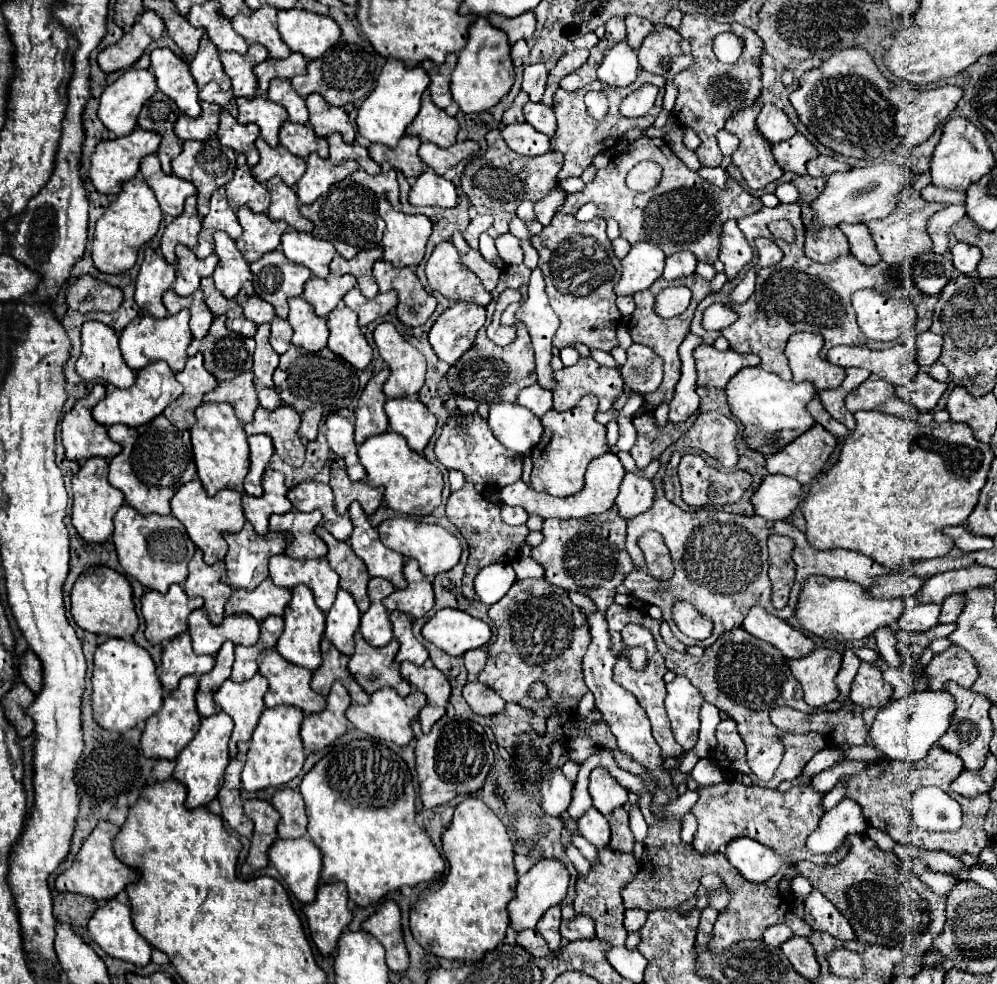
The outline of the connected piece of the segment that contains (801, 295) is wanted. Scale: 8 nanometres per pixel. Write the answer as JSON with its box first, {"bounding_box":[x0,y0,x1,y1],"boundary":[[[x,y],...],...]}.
{"bounding_box":[692,204,938,380],"boundary":[[[792,204],[792,208],[780,208],[780,216],[792,216],[792,226],[796,230],[796,240],[794,244],[784,244],[780,240],[776,240],[780,244],[780,248],[784,250],[784,258],[780,260],[780,264],[776,268],[762,268],[758,270],[758,278],[756,278],[756,290],[754,294],[744,302],[734,306],[734,312],[738,312],[738,320],[724,328],[724,330],[714,330],[708,332],[702,328],[702,314],[704,310],[714,304],[714,302],[728,302],[728,294],[730,290],[740,282],[740,280],[730,280],[728,284],[724,284],[724,288],[716,294],[710,294],[708,298],[704,298],[698,308],[696,308],[696,316],[692,320],[692,330],[694,334],[704,338],[704,344],[712,344],[720,334],[730,342],[730,348],[738,354],[758,354],[762,360],[762,370],[766,372],[774,372],[778,374],[782,380],[792,380],[792,372],[788,366],[788,358],[784,354],[786,342],[794,332],[818,332],[824,336],[824,356],[830,348],[834,346],[864,346],[864,348],[872,348],[878,350],[880,344],[870,342],[862,336],[858,324],[856,324],[856,314],[854,308],[850,304],[850,296],[858,290],[858,288],[872,288],[878,292],[886,292],[892,298],[910,298],[916,302],[916,310],[918,310],[918,318],[916,318],[916,334],[930,330],[932,324],[932,310],[934,304],[938,302],[938,298],[914,292],[914,290],[894,290],[894,288],[886,288],[886,280],[884,274],[888,270],[886,262],[878,262],[876,266],[864,266],[862,262],[858,262],[850,252],[840,256],[840,260],[834,260],[832,264],[816,264],[810,258],[804,256],[804,244],[800,244],[800,236],[804,236],[804,232],[800,232],[802,220],[800,220],[800,206]]]}

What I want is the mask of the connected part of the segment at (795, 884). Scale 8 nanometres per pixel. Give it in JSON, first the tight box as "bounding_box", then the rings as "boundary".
{"bounding_box":[791,875,812,901],"boundary":[[[798,875],[792,880],[791,889],[796,898],[804,901],[806,896],[811,892],[812,886],[805,877]]]}

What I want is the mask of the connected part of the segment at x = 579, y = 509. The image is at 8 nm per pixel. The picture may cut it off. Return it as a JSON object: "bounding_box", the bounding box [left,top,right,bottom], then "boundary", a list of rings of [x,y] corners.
{"bounding_box":[498,452,624,518],"boundary":[[[606,452],[604,456],[598,456],[596,460],[590,462],[590,466],[586,470],[586,484],[584,484],[582,492],[578,492],[576,496],[554,498],[554,496],[548,496],[544,492],[536,492],[521,479],[502,488],[502,490],[498,490],[498,492],[500,492],[500,498],[502,498],[504,504],[522,506],[526,512],[538,514],[542,518],[584,518],[584,516],[590,516],[590,514],[606,512],[614,504],[622,480],[624,480],[624,466],[622,466],[622,462],[618,460],[616,454]]]}

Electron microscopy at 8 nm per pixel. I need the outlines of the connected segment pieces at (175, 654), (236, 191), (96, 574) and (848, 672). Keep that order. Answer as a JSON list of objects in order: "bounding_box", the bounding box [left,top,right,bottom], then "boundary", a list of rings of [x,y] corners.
[{"bounding_box":[160,632,214,690],"boundary":[[[184,632],[170,640],[162,652],[162,670],[160,680],[164,690],[176,690],[180,678],[188,674],[202,676],[210,672],[214,666],[214,656],[198,656],[192,650],[190,634]]]},{"bounding_box":[224,154,270,214],"boundary":[[[238,154],[234,178],[224,188],[226,188],[228,204],[234,210],[240,208],[240,206],[248,206],[256,214],[264,214],[268,210],[268,204],[270,204],[268,190],[266,190],[264,184],[260,184],[252,178],[250,166],[246,164],[244,154]]]},{"bounding_box":[72,566,138,638],"boundary":[[[94,566],[82,572],[82,576],[74,582],[72,594],[72,618],[74,622],[92,634],[104,634],[108,638],[132,638],[138,630],[138,616],[134,612],[132,588],[126,576],[118,574],[106,566]]]},{"bounding_box":[836,647,860,708],"boundary":[[[844,647],[844,656],[841,669],[836,677],[836,684],[840,690],[840,697],[850,703],[850,708],[853,708],[853,703],[850,700],[849,693],[851,688],[851,683],[856,676],[858,668],[860,666],[860,659],[851,651]]]}]

